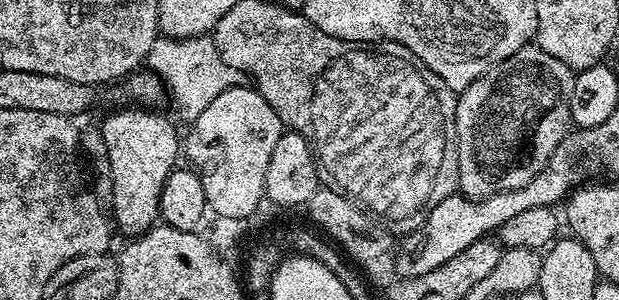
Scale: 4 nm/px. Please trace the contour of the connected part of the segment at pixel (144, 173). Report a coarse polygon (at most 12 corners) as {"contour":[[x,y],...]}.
{"contour":[[151,107],[101,124],[109,209],[134,239],[159,221],[181,133]]}

